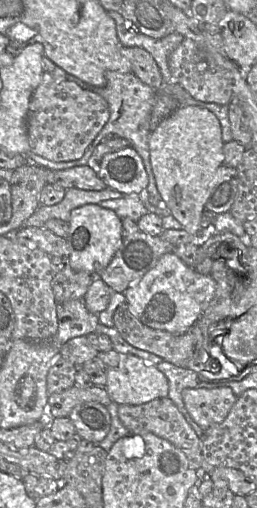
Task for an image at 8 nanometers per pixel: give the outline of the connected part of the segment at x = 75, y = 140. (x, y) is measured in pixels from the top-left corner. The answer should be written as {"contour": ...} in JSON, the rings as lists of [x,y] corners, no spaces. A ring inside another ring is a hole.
{"contour":[[[44,72],[39,86],[34,91],[26,117],[27,135],[31,152],[53,162],[68,162],[80,159],[97,137],[110,117],[109,106],[99,94],[83,89],[75,82],[58,80]]]}

